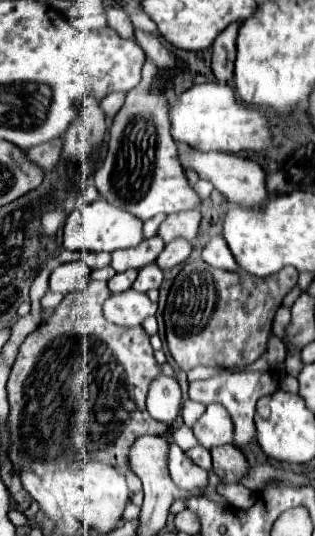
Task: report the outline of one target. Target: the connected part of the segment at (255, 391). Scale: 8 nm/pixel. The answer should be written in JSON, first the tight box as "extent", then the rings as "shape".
{"extent":[189,371,279,447],"shape":[[[225,371],[219,377],[207,379],[207,381],[193,381],[189,385],[189,397],[195,401],[201,401],[205,405],[209,403],[221,403],[233,423],[235,423],[235,445],[237,447],[245,447],[251,441],[255,441],[255,423],[253,423],[253,415],[255,415],[255,403],[257,399],[271,395],[279,389],[279,383],[273,379],[273,373],[229,373]]]}

